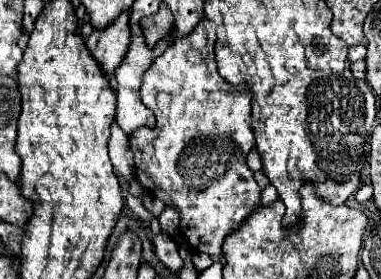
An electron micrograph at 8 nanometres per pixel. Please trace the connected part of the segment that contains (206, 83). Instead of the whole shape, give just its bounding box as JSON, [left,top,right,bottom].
[130,18,260,258]

